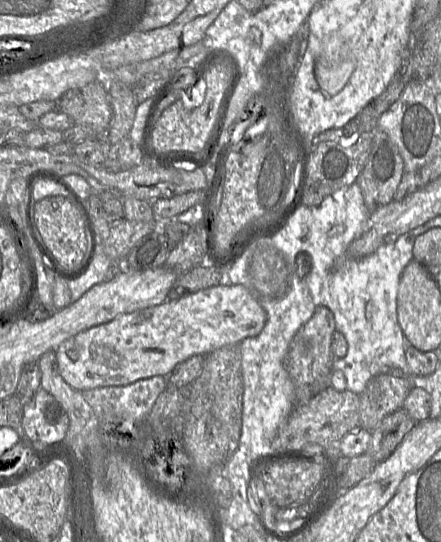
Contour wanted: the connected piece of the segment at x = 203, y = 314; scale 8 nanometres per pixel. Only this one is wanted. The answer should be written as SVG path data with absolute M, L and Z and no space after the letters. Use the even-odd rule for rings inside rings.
M222 285L213 286L207 289L187 294L178 300L166 300L161 304L143 308L131 313L118 315L111 321L94 326L87 330L81 331L75 336L63 341L55 350L58 363L58 370L64 381L72 388L78 391L85 391L98 387L124 386L134 383L141 379L153 376L168 377L180 363L193 355L207 355L219 348L228 345L239 345L239 343L248 337L257 336L265 326L267 319L266 311L261 307L257 300L249 293L243 285Z

